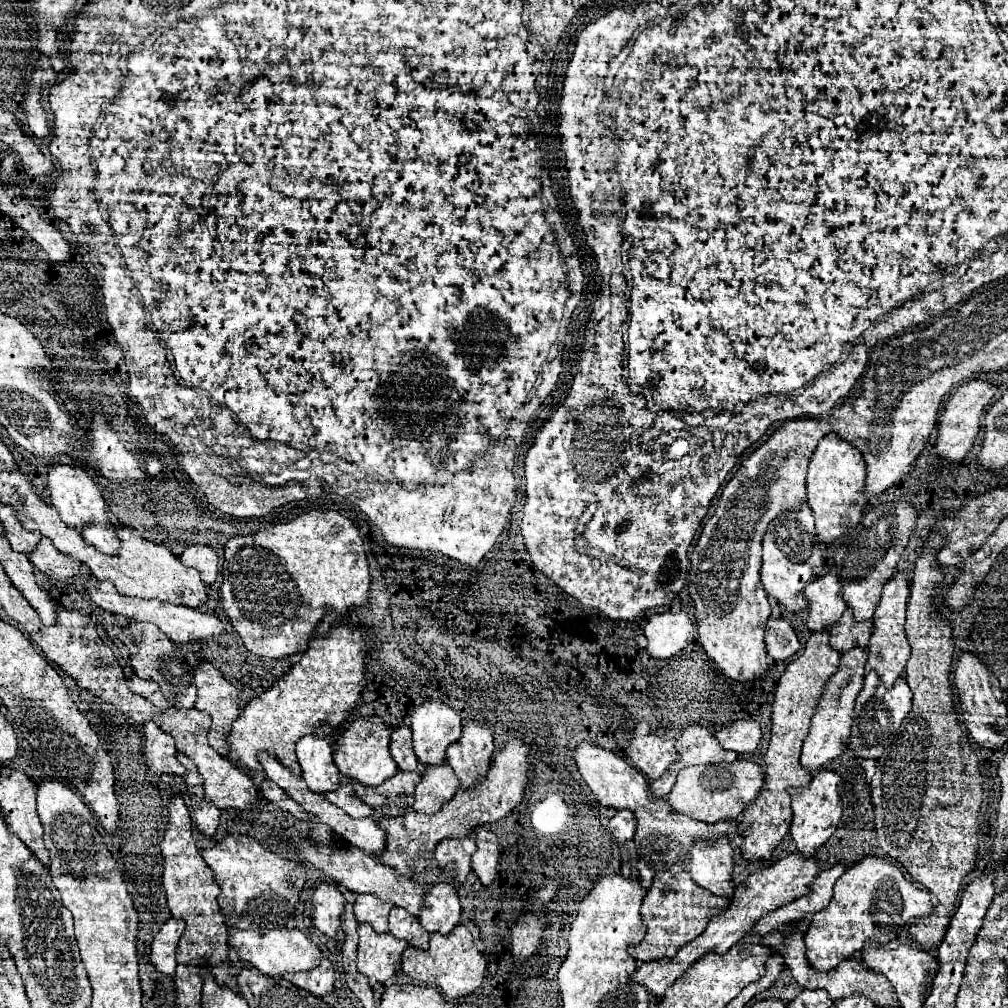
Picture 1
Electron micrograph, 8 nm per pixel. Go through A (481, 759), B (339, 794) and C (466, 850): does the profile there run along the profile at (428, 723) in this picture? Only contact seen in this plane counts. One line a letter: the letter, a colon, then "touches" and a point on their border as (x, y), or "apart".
A: touches (454, 741)
B: apart
C: apart

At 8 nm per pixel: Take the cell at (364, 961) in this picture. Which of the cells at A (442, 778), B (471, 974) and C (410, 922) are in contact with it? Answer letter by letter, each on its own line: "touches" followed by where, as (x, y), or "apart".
A: apart
B: touches (401, 957)
C: touches (398, 938)

